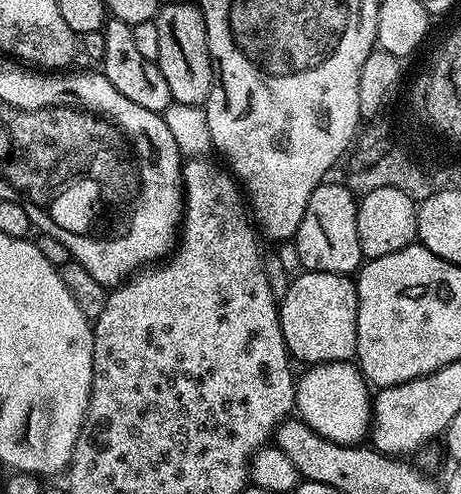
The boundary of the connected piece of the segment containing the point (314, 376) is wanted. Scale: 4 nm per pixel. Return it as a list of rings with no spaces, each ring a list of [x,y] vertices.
[[[353,362],[316,363],[297,376],[294,406],[297,418],[337,443],[358,445],[367,438],[372,418],[372,391]]]

